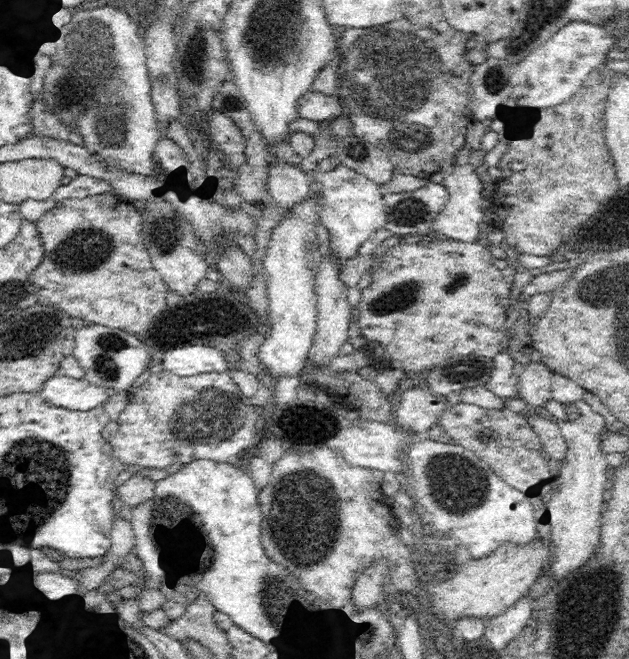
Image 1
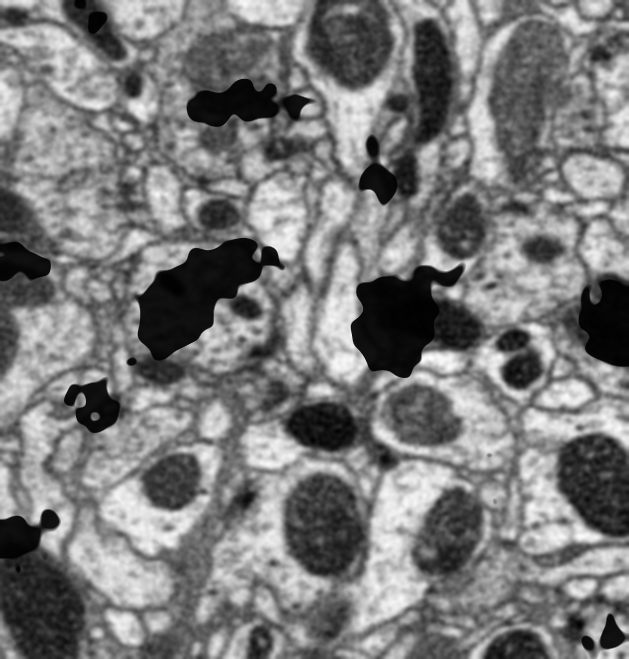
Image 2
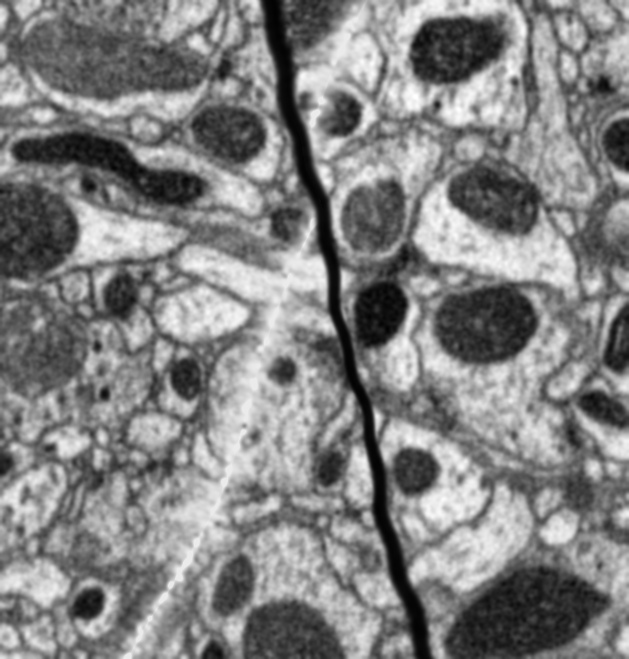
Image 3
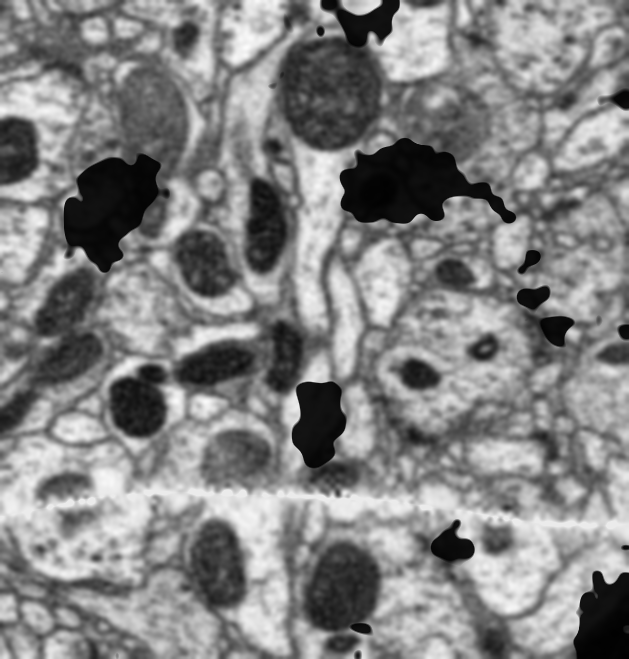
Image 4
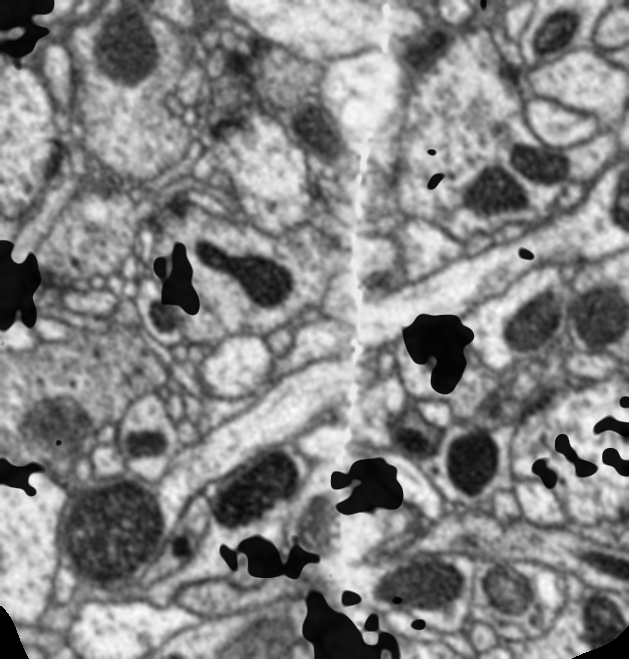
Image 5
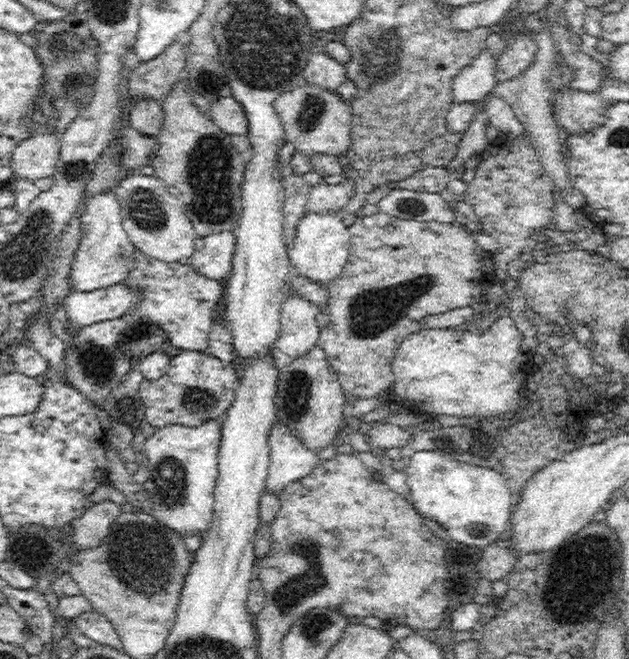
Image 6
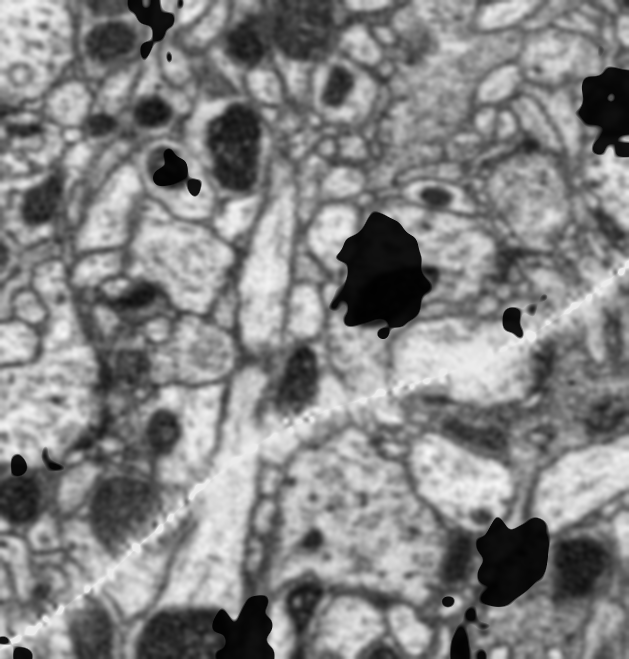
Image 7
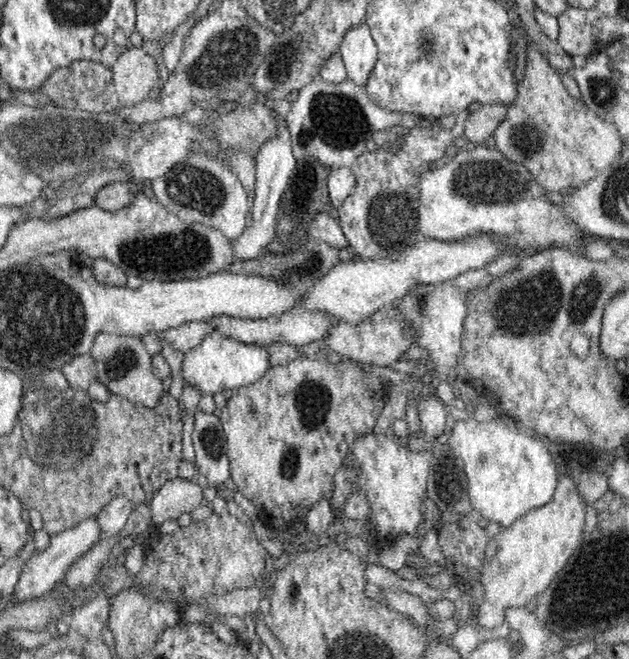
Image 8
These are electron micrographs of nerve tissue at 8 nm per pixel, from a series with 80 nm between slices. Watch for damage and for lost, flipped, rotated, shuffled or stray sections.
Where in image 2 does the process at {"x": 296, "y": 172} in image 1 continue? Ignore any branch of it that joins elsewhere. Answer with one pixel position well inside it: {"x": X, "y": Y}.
{"x": 338, "y": 196}

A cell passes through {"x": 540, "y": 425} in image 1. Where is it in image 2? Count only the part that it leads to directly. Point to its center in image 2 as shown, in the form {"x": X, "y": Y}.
{"x": 69, "y": 447}

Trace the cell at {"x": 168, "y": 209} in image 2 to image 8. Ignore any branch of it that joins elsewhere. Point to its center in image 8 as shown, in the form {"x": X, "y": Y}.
{"x": 178, "y": 497}

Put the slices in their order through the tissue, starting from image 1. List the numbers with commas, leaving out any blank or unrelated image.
1, 2, 3, 4, 8, 5, 6, 7

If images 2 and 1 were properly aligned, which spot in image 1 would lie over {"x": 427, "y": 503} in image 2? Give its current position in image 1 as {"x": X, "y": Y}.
{"x": 201, "y": 503}

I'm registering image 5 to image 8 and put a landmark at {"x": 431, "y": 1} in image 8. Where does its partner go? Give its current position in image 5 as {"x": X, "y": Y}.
{"x": 622, "y": 487}

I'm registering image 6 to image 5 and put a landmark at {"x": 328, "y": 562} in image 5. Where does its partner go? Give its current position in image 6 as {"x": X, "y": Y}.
{"x": 113, "y": 193}

